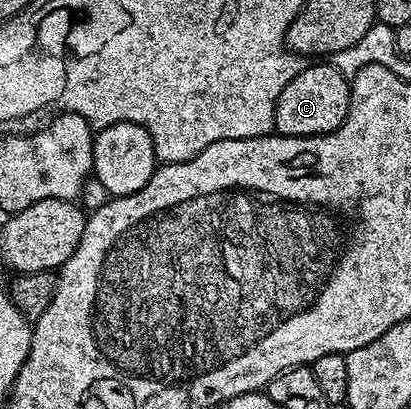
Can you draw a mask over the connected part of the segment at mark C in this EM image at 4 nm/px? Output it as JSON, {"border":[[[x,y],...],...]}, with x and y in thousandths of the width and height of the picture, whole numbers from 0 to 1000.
{"border":[[[815,154],[732,164],[676,240],[669,320],[684,333],[793,333],[827,315],[832,298],[847,286],[847,262],[854,254],[849,188],[832,183]]]}

